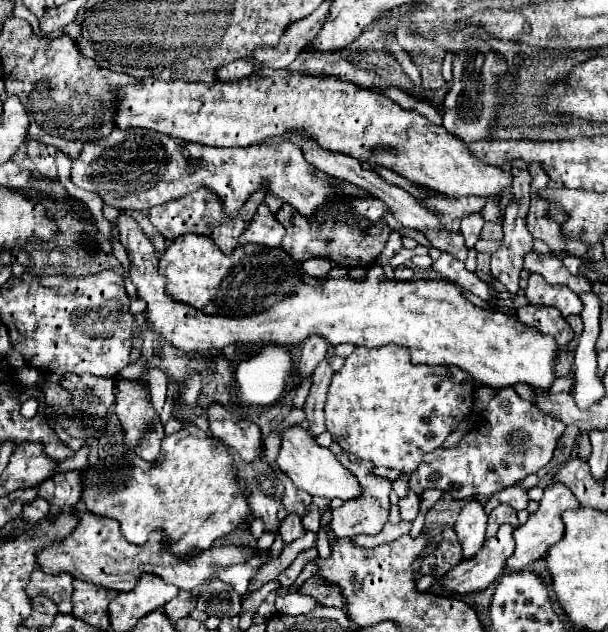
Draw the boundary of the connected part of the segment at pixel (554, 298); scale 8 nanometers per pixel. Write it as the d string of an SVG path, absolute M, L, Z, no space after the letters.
M541 274L529 276L529 286L525 290L525 296L529 304L533 306L553 306L561 312L561 316L579 314L583 310L583 304L575 292L571 292L567 286L551 286L545 282Z

